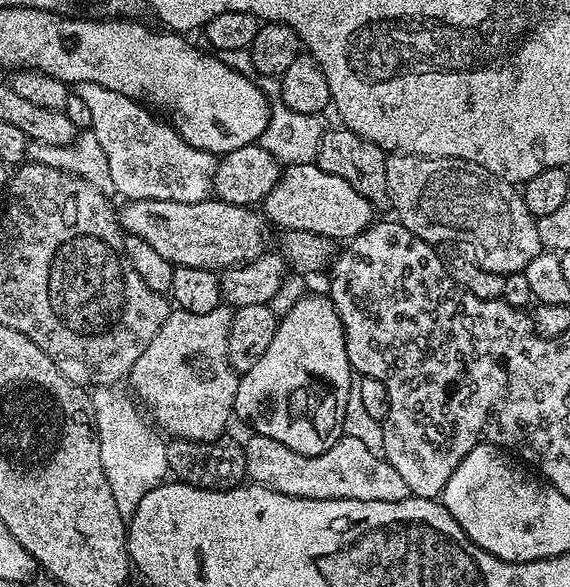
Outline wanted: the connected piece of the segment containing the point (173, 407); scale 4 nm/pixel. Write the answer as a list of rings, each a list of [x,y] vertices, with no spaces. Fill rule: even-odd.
[[[226,304],[200,314],[172,309],[157,336],[149,340],[149,348],[137,356],[129,375],[130,393],[151,409],[150,417],[164,435],[208,444],[224,437],[223,429],[235,413],[240,380],[227,355],[232,313]]]

